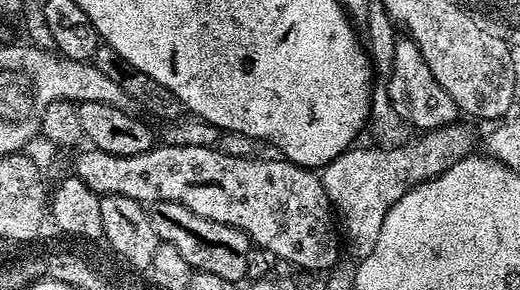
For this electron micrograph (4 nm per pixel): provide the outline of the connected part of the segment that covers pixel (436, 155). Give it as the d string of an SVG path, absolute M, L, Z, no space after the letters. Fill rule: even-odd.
M458 120L443 128L424 131L417 136L417 140L411 142L407 140L389 147L377 146L381 148L355 146L322 169L322 186L338 216L344 243L347 242L354 259L365 258L373 251L379 240L383 220L394 203L418 183L434 177L436 169L429 168L429 165L451 164L474 153L473 148L477 142L474 126L476 125L472 121Z

